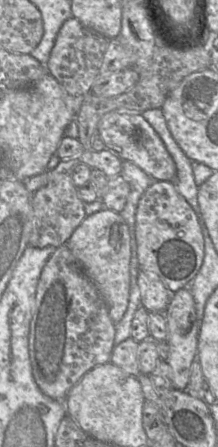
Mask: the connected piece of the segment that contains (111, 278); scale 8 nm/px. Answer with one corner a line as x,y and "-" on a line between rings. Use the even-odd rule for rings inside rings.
107,208
87,215
74,230
66,245
85,274
96,285
107,305
111,320
114,323
119,322
129,301
131,258
130,231
122,216

